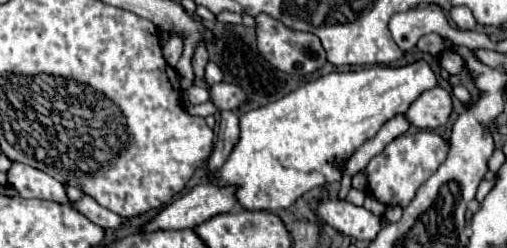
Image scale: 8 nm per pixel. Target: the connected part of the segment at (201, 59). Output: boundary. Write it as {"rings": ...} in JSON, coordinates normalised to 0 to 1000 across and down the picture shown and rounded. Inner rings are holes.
{"rings":[[[393,169],[385,185],[385,218],[381,218],[381,282],[385,282],[389,315],[400,306],[404,258],[408,258],[408,194],[404,194],[404,169]]]}

